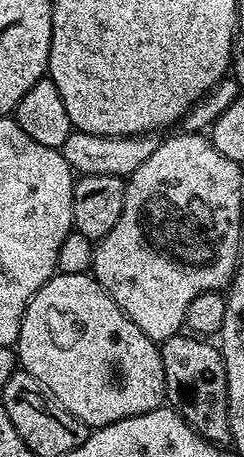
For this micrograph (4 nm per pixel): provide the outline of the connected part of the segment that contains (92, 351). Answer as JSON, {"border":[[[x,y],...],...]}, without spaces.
{"border":[[[58,272],[51,276],[48,282],[44,282],[44,286],[40,286],[40,290],[36,290],[34,297],[27,302],[26,309],[22,315],[22,325],[20,326],[20,334],[16,345],[16,360],[28,374],[32,374],[32,378],[36,378],[42,383],[43,388],[58,403],[64,406],[64,410],[68,410],[76,418],[80,418],[80,422],[84,422],[91,429],[102,428],[106,424],[115,424],[124,418],[132,418],[136,414],[148,414],[152,410],[163,407],[166,400],[166,383],[164,382],[164,362],[162,361],[161,347],[152,338],[148,338],[148,334],[144,334],[144,330],[140,330],[140,326],[136,326],[136,322],[132,322],[127,318],[124,310],[120,310],[120,306],[116,306],[116,302],[110,294],[105,292],[98,285],[93,275],[90,274],[64,274],[63,272]]]}

